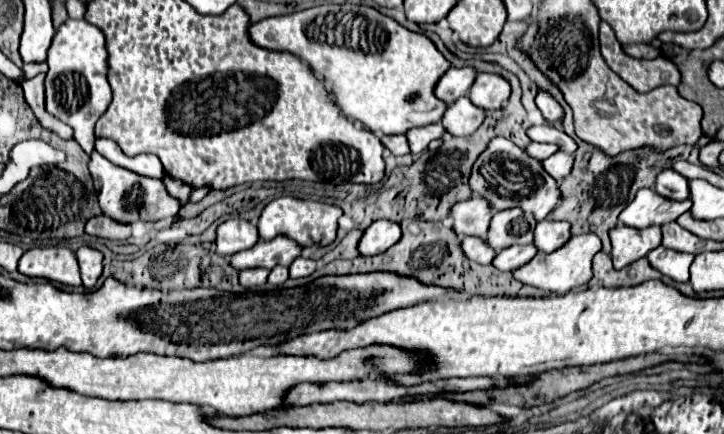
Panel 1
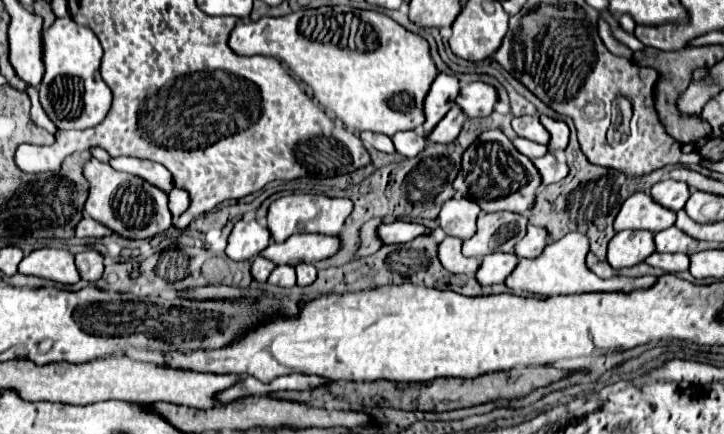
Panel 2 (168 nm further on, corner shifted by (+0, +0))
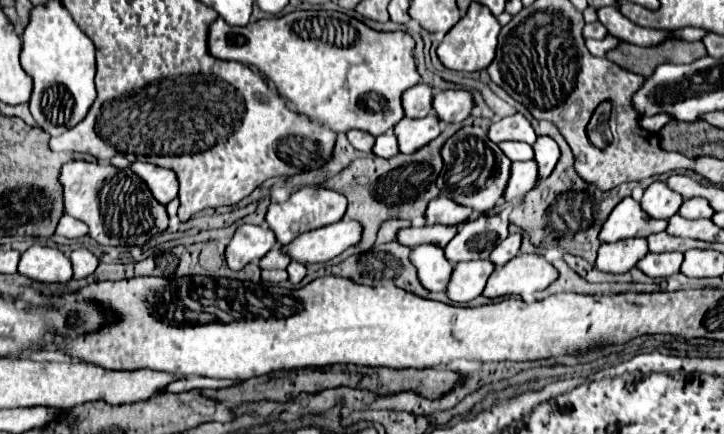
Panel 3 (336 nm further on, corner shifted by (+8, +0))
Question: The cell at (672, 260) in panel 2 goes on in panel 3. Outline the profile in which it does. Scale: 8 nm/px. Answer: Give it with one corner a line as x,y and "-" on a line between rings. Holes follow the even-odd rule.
666,252
666,254
648,254
636,266
652,278
666,278
680,272
682,254
680,252

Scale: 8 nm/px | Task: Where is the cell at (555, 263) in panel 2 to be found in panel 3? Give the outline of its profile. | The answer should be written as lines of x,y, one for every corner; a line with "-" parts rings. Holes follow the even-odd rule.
520,254
516,258
512,258
508,264
498,266
492,276
488,278
488,284
484,288
484,296
488,298
498,298
498,296
508,296
508,294
532,294
532,292
540,292
546,290
552,282
558,280
558,270
542,256
542,254

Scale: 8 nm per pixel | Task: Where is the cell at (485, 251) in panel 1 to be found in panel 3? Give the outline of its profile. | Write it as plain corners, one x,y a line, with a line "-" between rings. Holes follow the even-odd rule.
434,244
418,246
412,250
410,260
418,268
418,278
426,290
446,290
448,280
452,276
452,264
450,260
446,260
442,248
436,248

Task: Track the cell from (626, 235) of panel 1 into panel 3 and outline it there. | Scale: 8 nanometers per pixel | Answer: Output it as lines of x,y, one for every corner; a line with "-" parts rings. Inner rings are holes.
628,238
618,242
604,242
598,250
596,266
602,272
622,274
636,266
640,258
648,254
646,238

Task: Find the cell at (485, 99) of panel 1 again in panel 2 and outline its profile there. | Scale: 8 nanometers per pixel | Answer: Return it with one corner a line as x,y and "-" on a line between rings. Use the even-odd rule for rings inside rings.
472,82
460,88
460,94
456,96
456,106
468,118
484,118
492,114
496,100
498,96
492,86
484,82

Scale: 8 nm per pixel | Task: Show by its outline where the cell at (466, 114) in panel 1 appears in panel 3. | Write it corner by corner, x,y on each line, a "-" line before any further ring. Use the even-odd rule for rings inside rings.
436,114
428,118
420,118
420,120
402,118
394,126
394,134
400,142
402,154
412,154
418,148
424,148
424,144
432,142
440,132
442,132
442,124
440,120
436,120

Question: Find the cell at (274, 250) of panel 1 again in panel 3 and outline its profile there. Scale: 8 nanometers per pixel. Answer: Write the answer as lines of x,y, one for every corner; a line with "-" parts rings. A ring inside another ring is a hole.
342,218
336,224
300,234
296,240
284,246
284,252
288,252
292,260
302,264
328,262
338,254
342,254
346,248
358,244
360,234
362,234
362,226
358,222
350,218

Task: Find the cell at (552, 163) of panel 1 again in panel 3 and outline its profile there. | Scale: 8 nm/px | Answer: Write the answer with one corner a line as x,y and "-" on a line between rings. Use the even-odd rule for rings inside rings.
526,160
526,162
514,162
512,164
512,174
510,182
506,186
504,198
506,202
522,198
528,190
532,190
538,184
536,180
536,160

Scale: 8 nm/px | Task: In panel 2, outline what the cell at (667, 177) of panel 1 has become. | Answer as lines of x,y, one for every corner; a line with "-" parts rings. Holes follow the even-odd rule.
660,180
652,186
652,198
662,204
664,208
678,212
684,208
686,200
688,200
688,186
684,186
682,182
674,182
674,180

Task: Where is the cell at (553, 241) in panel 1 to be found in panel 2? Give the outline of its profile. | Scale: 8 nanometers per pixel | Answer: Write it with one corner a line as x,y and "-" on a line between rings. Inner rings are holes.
528,226
526,236
514,246
514,254
518,258
534,258
544,250
544,240
546,240
546,230
536,228
536,226

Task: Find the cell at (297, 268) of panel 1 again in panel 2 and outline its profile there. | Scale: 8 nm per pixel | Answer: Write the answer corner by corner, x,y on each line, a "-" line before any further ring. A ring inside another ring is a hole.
298,264
296,266
296,274
298,274
298,284
300,286
308,286
308,284
312,284
314,280
316,280
316,268
314,268
314,264

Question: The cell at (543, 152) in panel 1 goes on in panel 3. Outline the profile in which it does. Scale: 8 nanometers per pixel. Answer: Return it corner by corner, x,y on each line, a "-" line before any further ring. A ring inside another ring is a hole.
504,142
504,144
498,144
500,150
512,160
532,160
534,158
534,152
532,152
532,146
524,144
524,142

